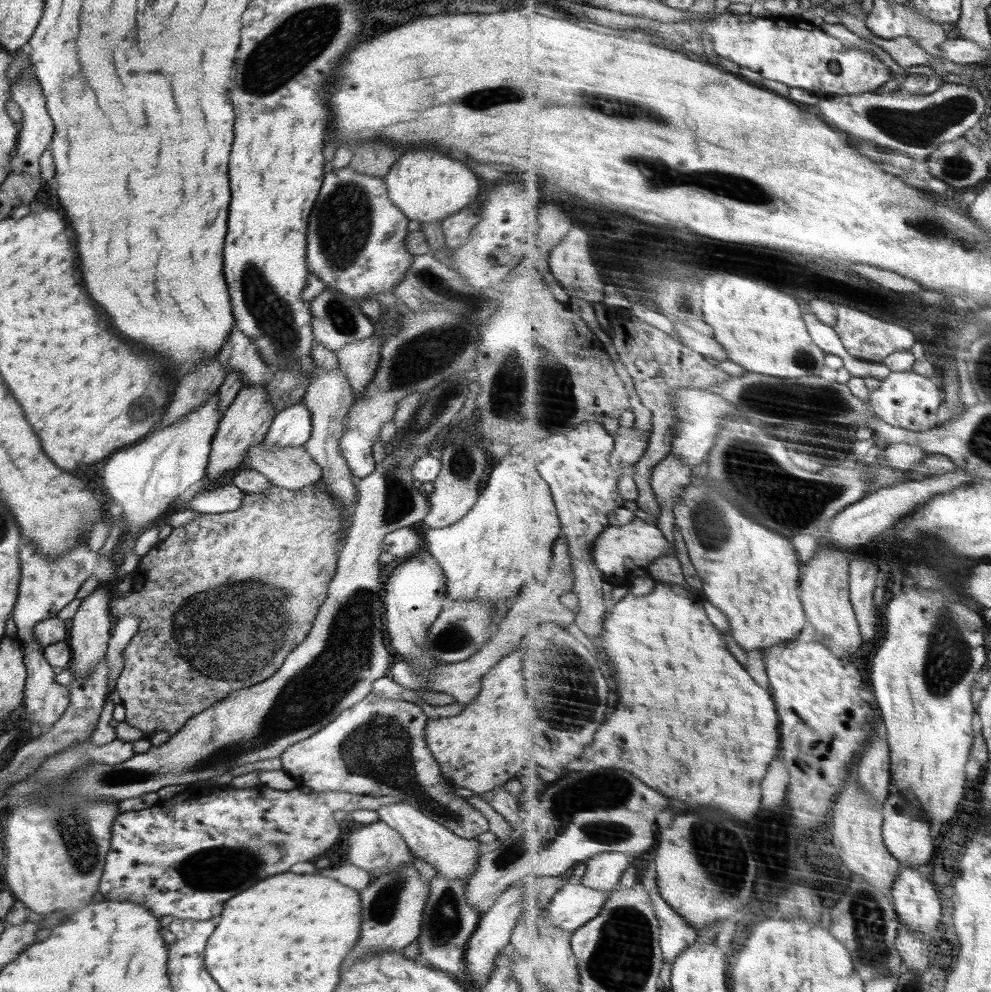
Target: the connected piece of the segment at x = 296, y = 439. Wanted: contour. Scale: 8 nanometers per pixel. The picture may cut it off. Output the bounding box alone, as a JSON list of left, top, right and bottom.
[263,403,311,446]

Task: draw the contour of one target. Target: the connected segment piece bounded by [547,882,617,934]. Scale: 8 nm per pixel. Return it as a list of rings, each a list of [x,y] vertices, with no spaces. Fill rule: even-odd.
[[[568,882],[549,905],[547,919],[574,934],[580,927],[594,920],[604,910],[614,891],[602,891]]]

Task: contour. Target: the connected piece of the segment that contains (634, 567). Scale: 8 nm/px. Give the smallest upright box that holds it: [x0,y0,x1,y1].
[593,517,676,588]

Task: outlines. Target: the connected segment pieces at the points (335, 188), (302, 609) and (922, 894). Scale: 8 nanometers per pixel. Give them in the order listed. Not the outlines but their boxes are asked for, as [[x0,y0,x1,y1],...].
[[306,166,413,303],[111,483,348,738],[894,866,942,932]]

